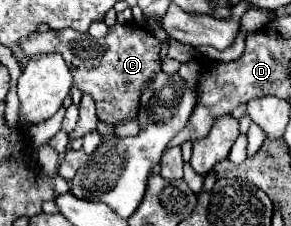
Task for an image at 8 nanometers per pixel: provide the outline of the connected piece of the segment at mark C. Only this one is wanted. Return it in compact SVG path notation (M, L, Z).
M115 23L107 31L107 35L99 39L91 37L89 33L77 33L73 29L35 33L21 41L21 49L25 51L27 57L43 53L61 53L73 71L75 85L95 99L97 117L111 125L123 119L137 117L141 89L145 87L147 81L155 77L155 73L161 71L159 59L161 41L135 23L129 25Z

